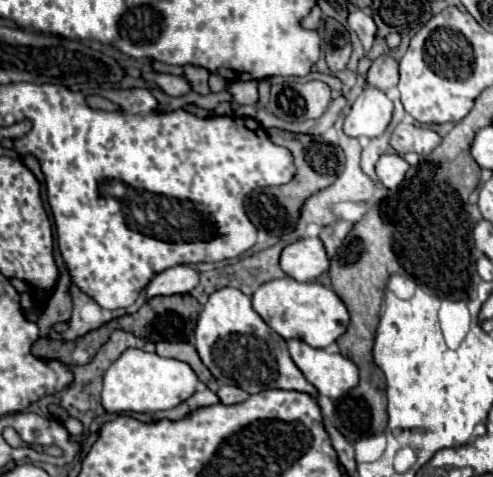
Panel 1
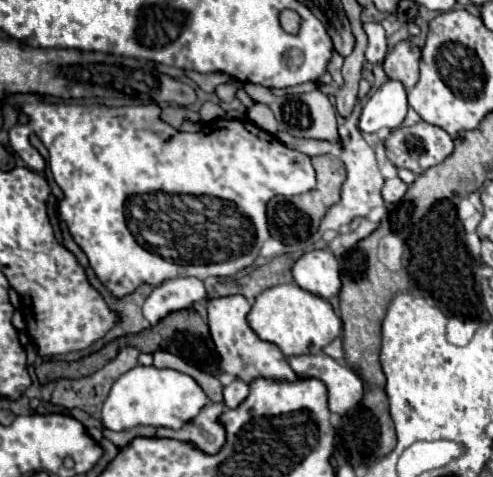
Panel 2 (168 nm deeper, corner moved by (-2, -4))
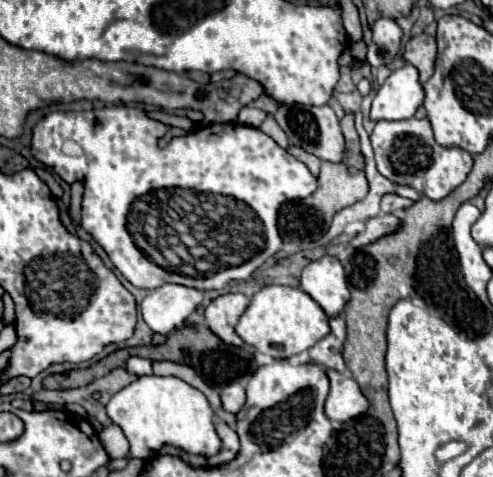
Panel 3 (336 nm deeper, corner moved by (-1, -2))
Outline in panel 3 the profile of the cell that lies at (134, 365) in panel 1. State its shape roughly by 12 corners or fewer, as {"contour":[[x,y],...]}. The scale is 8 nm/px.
{"contour":[[141,375],[107,417],[149,459],[163,445],[215,455],[207,397],[177,377]]}

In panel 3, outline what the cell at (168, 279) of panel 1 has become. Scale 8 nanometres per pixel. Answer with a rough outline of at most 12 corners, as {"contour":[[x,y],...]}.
{"contour":[[167,283],[149,291],[141,315],[171,333],[203,301],[203,291]]}

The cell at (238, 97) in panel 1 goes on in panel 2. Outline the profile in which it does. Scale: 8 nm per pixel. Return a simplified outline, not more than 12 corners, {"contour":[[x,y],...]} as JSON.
{"contour":[[256,103],[248,119],[262,131],[276,135],[278,125],[268,105]]}

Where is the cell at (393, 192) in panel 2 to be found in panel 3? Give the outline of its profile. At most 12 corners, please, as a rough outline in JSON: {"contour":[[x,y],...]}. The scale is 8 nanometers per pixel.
{"contour":[[387,193],[381,199],[383,213],[399,213],[413,205],[411,199]]}

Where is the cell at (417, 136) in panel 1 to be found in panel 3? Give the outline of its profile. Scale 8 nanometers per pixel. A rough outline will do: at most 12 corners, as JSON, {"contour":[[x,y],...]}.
{"contour":[[429,119],[379,121],[381,175],[443,199],[473,167]]}

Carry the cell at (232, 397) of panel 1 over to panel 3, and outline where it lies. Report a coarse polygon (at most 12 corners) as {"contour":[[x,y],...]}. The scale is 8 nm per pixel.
{"contour":[[237,381],[221,391],[223,407],[237,413],[245,403],[245,389]]}

